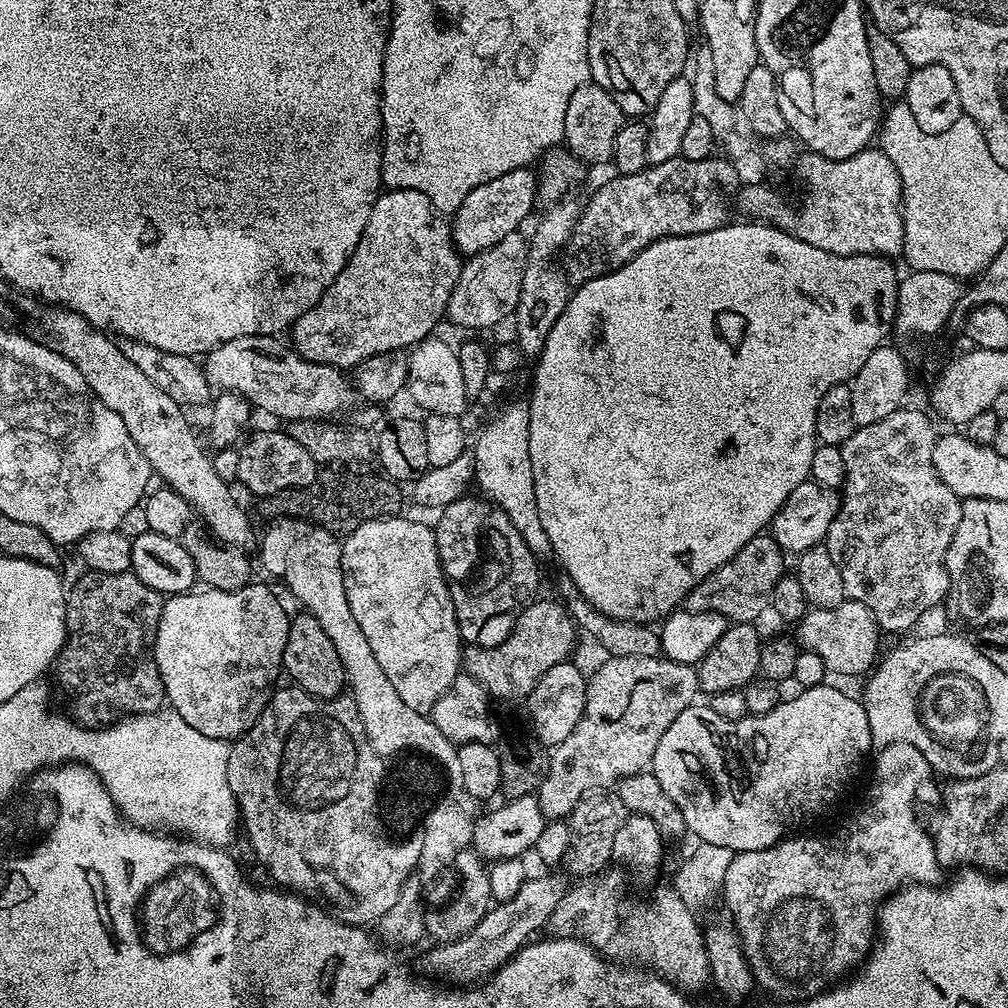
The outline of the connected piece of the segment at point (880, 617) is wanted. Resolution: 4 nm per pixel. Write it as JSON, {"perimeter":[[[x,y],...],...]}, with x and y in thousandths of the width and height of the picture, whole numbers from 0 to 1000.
{"perimeter":[[[895,403],[887,411],[879,411],[879,415],[875,415],[875,419],[852,422],[849,429],[843,431],[843,435],[839,435],[837,440],[832,441],[835,446],[835,458],[839,458],[839,474],[835,485],[833,505],[827,518],[823,518],[819,537],[823,551],[827,554],[827,559],[831,562],[831,566],[835,571],[835,581],[838,583],[840,594],[855,597],[855,601],[859,601],[863,605],[863,609],[867,609],[869,618],[878,628],[897,627],[900,623],[901,626],[908,624],[911,613],[915,613],[915,609],[919,609],[919,605],[923,605],[923,601],[938,598],[942,584],[937,555],[938,554],[938,546],[946,534],[946,526],[952,517],[952,501],[954,499],[953,493],[948,492],[946,486],[942,486],[942,482],[938,482],[938,478],[935,478],[931,474],[925,461],[927,438],[931,432],[931,426],[925,422],[926,414],[920,408],[917,410],[913,405],[901,404]]]}

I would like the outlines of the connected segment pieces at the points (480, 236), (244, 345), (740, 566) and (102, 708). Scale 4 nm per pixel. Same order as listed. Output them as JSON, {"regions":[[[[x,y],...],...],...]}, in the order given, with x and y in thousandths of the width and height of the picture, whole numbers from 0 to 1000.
{"regions":[[[[521,165],[506,169],[486,181],[466,188],[466,192],[462,192],[462,196],[458,196],[454,208],[446,218],[448,239],[452,242],[453,250],[461,255],[472,254],[475,250],[486,248],[486,244],[494,244],[494,240],[498,240],[498,236],[502,236],[502,232],[510,232],[517,229],[518,223],[516,221],[527,212],[528,205],[533,205],[534,202],[532,196],[532,177],[533,172],[527,166]]],[[[273,332],[232,335],[201,350],[200,364],[211,386],[236,391],[248,398],[251,406],[259,405],[285,419],[315,419],[319,413],[329,413],[348,403],[351,382],[338,366],[308,359],[282,341]]],[[[755,530],[744,534],[720,562],[708,565],[679,595],[678,606],[681,607],[711,607],[716,609],[724,617],[741,619],[750,617],[754,610],[763,606],[768,581],[780,569],[778,563],[780,549],[772,542],[772,538],[764,530]]],[[[90,565],[82,568],[75,575],[75,580],[66,584],[65,590],[65,625],[67,632],[63,635],[63,640],[60,646],[60,650],[56,652],[54,660],[54,668],[56,667],[56,675],[63,682],[63,687],[67,689],[67,694],[71,697],[71,702],[75,705],[74,713],[83,720],[106,720],[112,717],[116,708],[134,708],[137,706],[158,706],[164,701],[165,691],[163,689],[163,678],[157,669],[157,661],[155,654],[151,648],[151,642],[155,636],[157,629],[157,617],[159,610],[163,604],[164,592],[160,588],[154,587],[149,581],[145,581],[145,577],[141,577],[131,566],[118,567],[117,569],[101,569],[100,567],[92,567]]]]}

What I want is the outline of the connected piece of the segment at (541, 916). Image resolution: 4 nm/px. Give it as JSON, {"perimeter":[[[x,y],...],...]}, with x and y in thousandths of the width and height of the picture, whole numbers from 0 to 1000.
{"perimeter":[[[552,869],[525,870],[508,892],[489,898],[466,927],[460,928],[450,936],[428,938],[427,939],[429,940],[417,950],[420,960],[442,971],[439,973],[450,978],[468,978],[483,971],[490,964],[495,963],[500,956],[503,956],[519,940],[519,938],[529,930],[527,928],[532,923],[537,924],[541,920],[546,907],[554,899],[554,895],[561,887],[561,884],[562,877],[559,877]]]}

